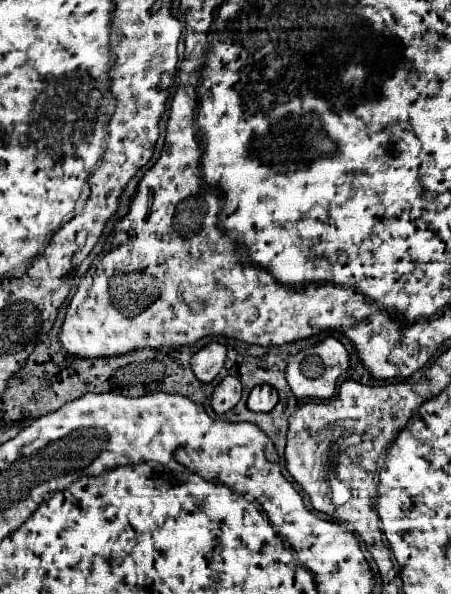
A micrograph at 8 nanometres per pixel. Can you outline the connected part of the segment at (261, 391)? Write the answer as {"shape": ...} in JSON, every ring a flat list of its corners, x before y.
{"shape":[[261,384,261,386,255,386,247,398,247,408,253,410,253,412,271,412,277,404,279,396,277,396,277,390,269,384]]}

